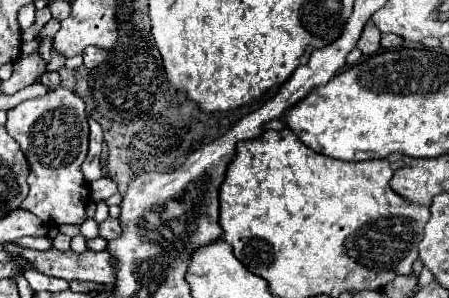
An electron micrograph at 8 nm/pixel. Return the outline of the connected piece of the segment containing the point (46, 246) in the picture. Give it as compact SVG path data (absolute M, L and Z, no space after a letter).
M43 236L43 238L21 238L19 242L17 242L21 248L31 248L31 250L51 250L53 248L53 242L47 238L47 236Z

